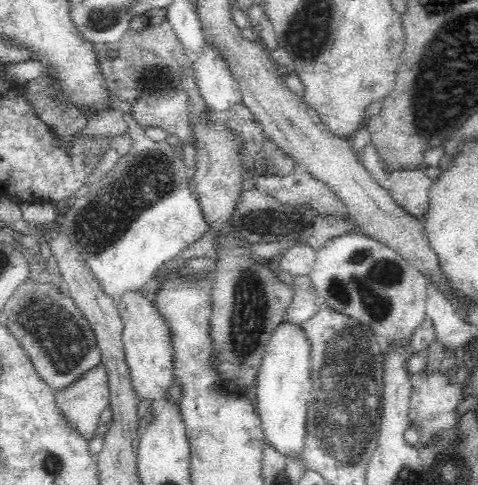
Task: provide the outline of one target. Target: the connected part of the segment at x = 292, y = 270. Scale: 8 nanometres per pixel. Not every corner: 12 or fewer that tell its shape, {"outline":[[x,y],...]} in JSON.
{"outline":[[309,244],[289,248],[274,263],[292,277],[309,276],[317,252]]}

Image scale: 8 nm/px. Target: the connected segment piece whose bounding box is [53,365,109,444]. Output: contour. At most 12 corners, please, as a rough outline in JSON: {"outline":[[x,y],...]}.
{"outline":[[90,368],[53,390],[56,405],[89,444],[109,404],[108,375]]}

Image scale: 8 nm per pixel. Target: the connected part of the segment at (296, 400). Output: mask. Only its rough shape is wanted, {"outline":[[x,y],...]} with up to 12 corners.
{"outline":[[306,332],[270,335],[253,394],[267,444],[304,462]]}

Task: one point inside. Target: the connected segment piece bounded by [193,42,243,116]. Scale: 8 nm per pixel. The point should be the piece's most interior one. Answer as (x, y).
(220, 92)

